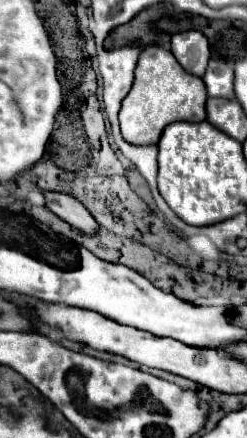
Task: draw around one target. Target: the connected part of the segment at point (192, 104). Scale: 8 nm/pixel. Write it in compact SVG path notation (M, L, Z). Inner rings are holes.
M149 45L143 49L131 93L123 99L119 111L121 133L127 141L139 143L157 143L163 129L175 121L203 121L205 119L205 101L207 89L201 77L187 73L169 49Z

